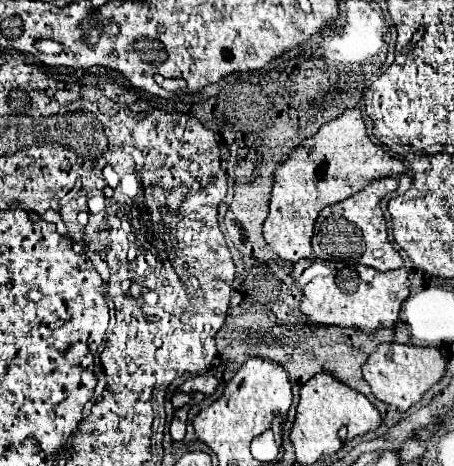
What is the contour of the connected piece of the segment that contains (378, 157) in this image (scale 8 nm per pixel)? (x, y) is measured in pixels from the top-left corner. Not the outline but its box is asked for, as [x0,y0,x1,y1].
[263,109,407,263]

